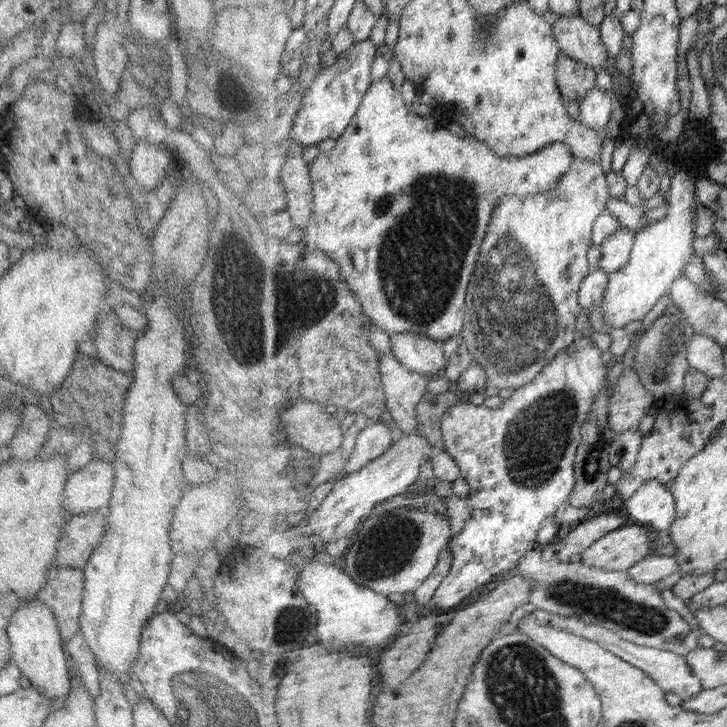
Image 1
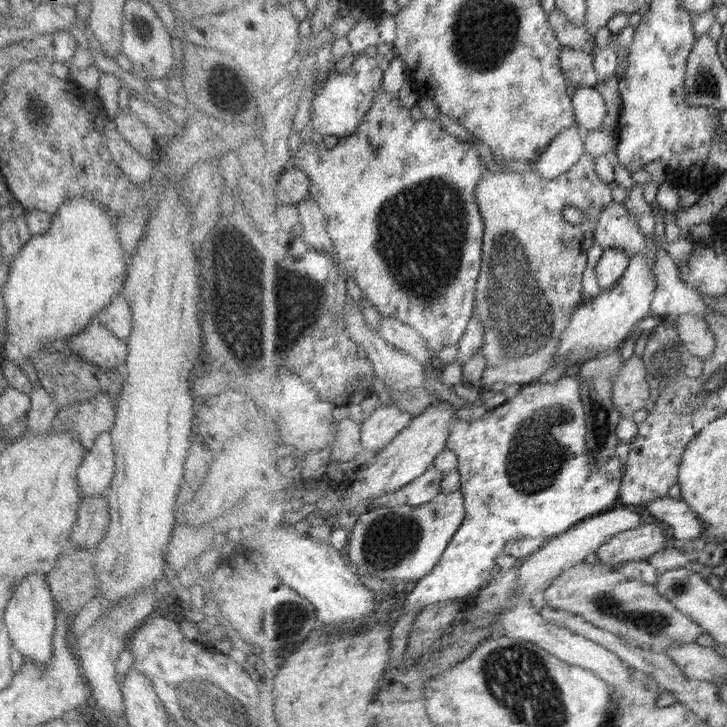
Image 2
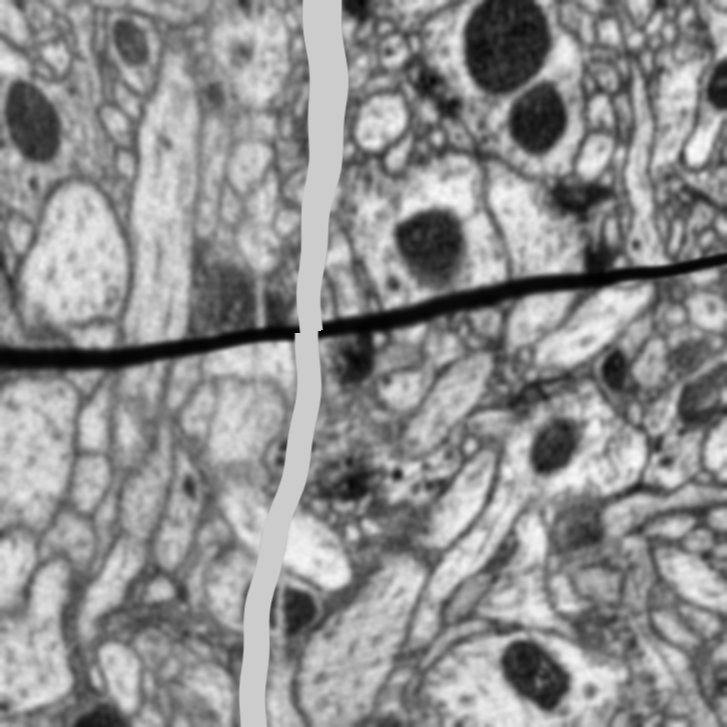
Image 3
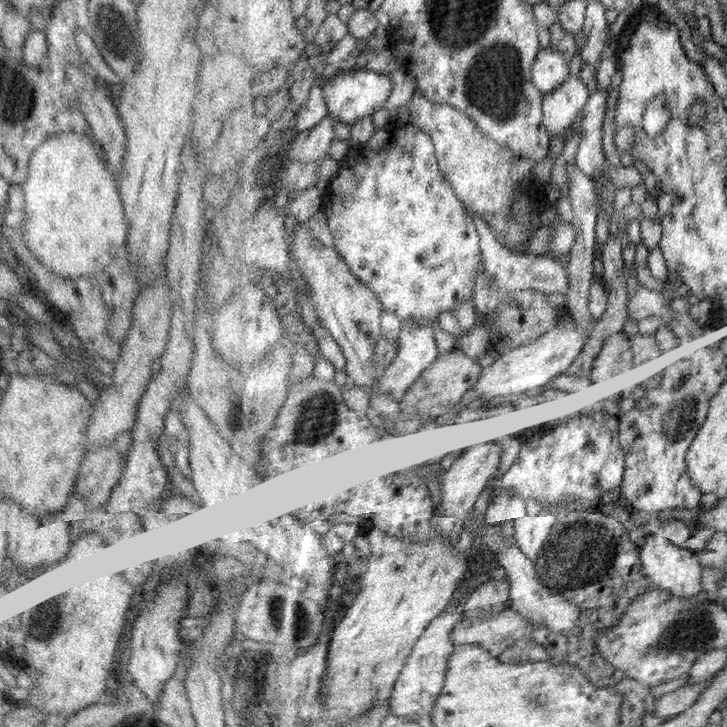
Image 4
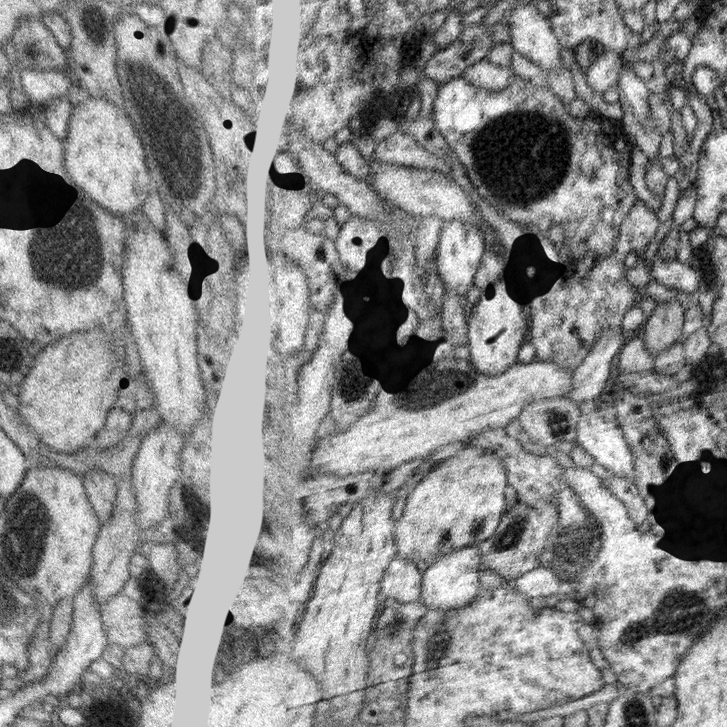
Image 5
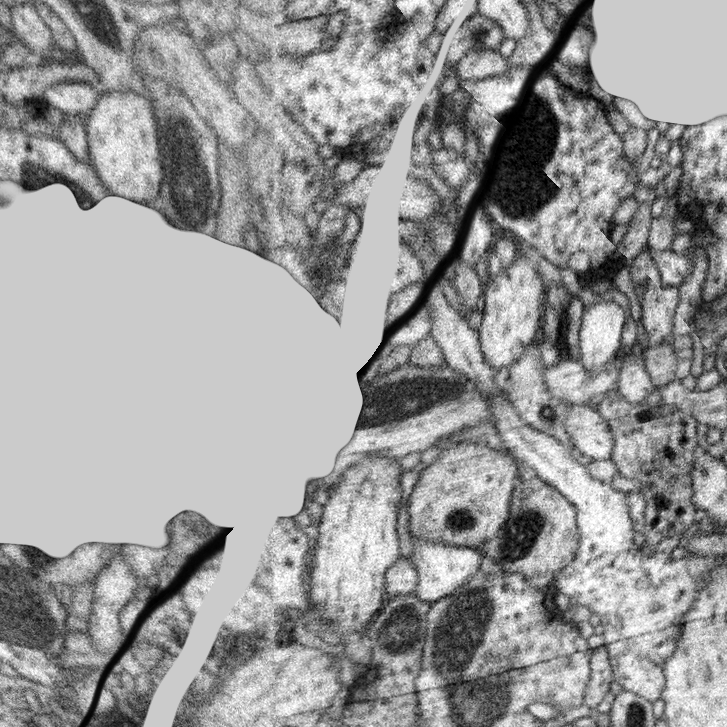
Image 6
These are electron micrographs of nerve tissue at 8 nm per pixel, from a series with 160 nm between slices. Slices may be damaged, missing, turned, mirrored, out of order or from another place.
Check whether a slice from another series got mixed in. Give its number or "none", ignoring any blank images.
none

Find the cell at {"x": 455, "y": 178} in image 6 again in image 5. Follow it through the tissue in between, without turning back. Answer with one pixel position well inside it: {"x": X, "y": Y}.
{"x": 399, "y": 148}

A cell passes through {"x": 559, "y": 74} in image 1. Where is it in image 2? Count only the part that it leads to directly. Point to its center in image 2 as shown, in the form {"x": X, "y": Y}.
{"x": 579, "y": 66}

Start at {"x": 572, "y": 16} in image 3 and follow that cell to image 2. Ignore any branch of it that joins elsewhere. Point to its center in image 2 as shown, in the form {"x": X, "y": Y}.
{"x": 571, "y": 36}

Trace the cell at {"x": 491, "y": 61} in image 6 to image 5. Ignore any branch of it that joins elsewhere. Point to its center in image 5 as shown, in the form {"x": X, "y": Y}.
{"x": 485, "y": 74}

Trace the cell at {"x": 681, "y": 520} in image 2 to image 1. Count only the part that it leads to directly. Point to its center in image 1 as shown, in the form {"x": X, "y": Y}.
{"x": 654, "y": 505}

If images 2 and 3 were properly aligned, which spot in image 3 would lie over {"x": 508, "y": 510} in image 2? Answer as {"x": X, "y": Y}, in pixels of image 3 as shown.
{"x": 526, "y": 496}

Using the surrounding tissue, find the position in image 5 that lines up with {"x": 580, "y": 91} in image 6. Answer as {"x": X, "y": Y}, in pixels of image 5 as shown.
{"x": 603, "y": 108}

